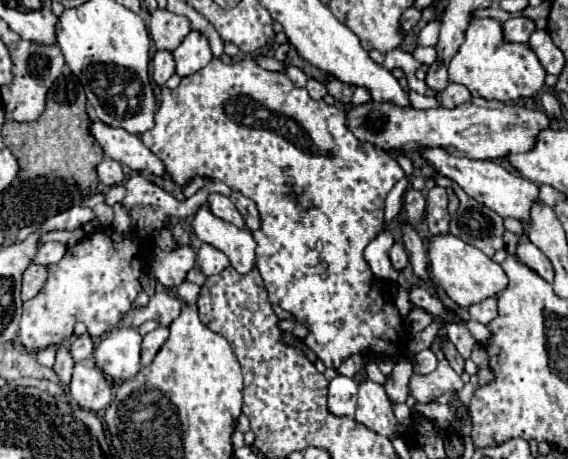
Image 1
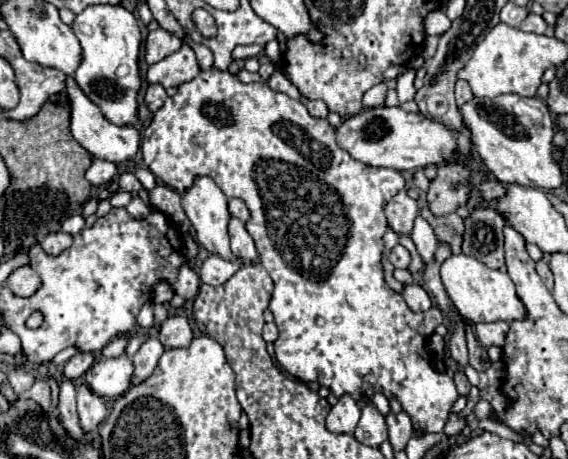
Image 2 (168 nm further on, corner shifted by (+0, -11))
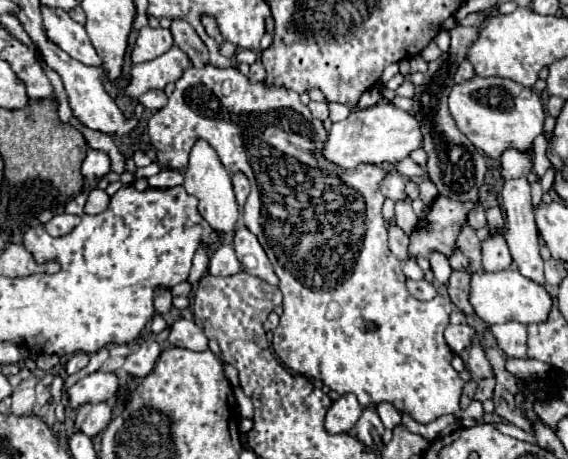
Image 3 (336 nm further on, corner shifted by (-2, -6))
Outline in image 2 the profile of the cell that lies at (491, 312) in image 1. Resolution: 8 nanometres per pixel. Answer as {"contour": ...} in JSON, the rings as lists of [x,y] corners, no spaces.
{"contour":[[[491,322],[491,324],[475,324],[475,334],[477,340],[483,346],[503,346],[503,340],[509,332],[509,324],[507,322]]]}

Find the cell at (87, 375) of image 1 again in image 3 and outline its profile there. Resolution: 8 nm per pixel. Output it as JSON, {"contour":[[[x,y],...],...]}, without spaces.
{"contour":[[[85,403],[77,409],[75,429],[83,431],[89,437],[101,433],[111,421],[111,407],[107,403]]]}

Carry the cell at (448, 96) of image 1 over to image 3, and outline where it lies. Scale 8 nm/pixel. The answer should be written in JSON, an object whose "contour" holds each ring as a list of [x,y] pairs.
{"contour":[[[465,59],[465,61],[461,63],[461,67],[457,69],[457,73],[455,73],[455,83],[463,83],[463,81],[469,81],[469,79],[473,79],[473,77],[475,77],[473,67],[471,67],[471,63]]]}

